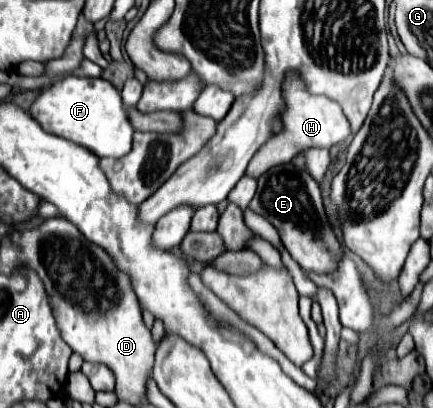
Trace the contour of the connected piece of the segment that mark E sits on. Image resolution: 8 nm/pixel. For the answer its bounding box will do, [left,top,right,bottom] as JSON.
[248,164,344,274]

